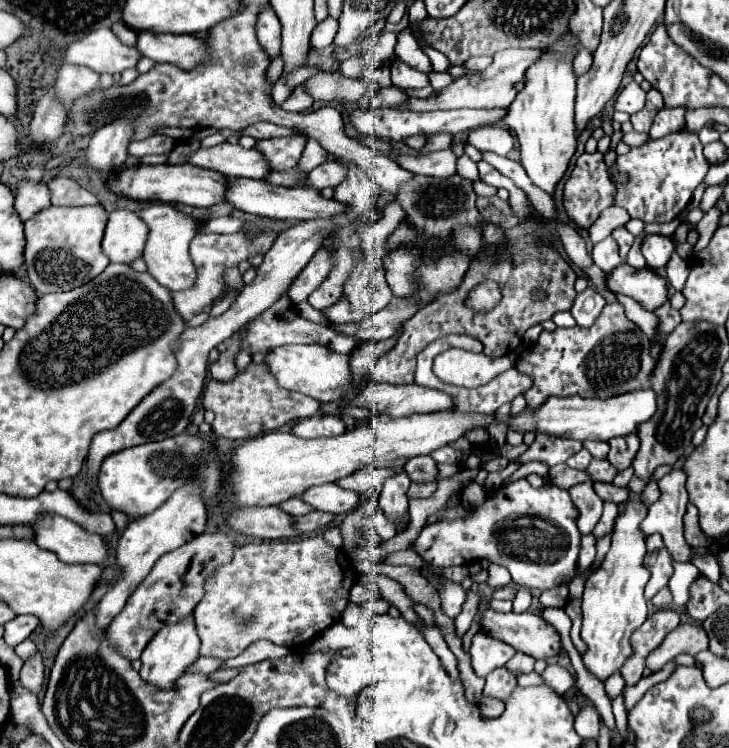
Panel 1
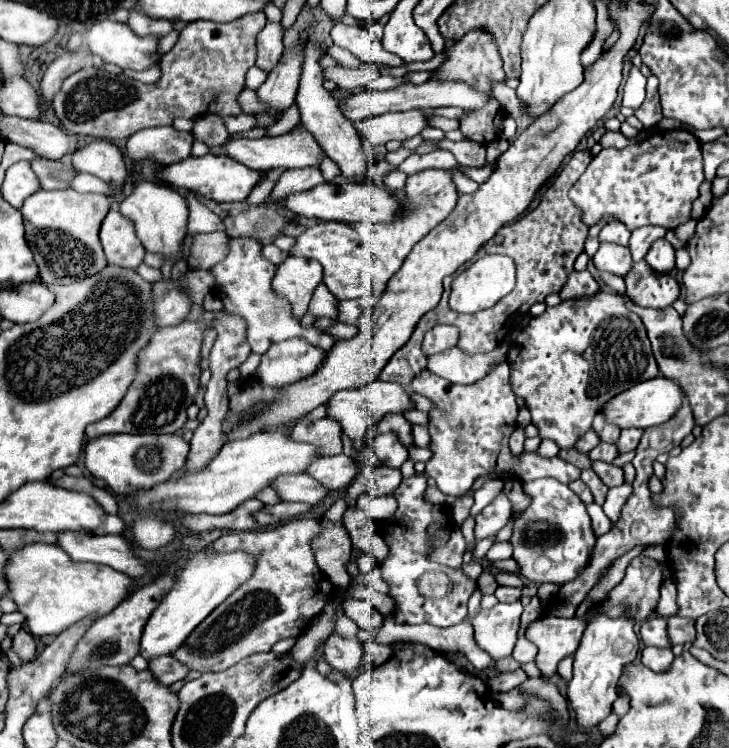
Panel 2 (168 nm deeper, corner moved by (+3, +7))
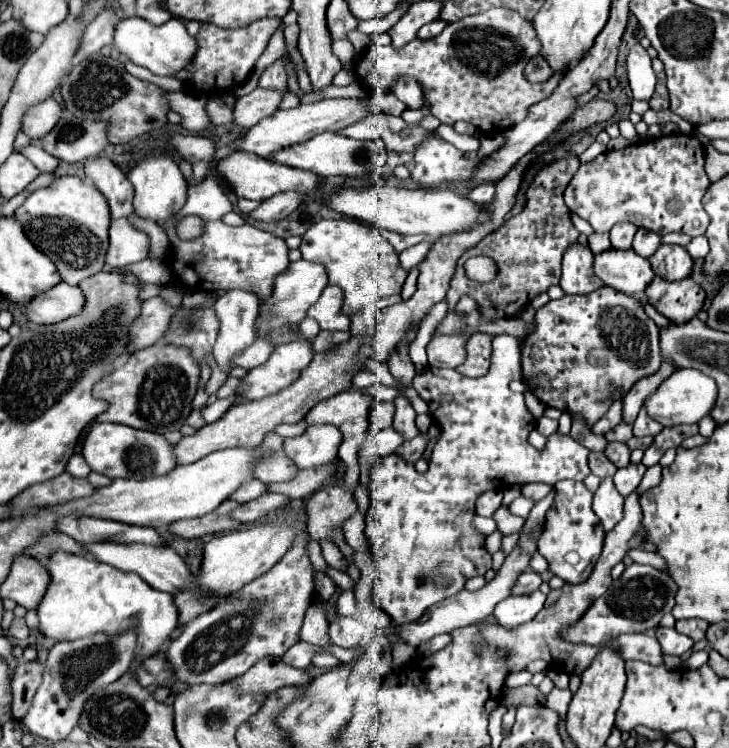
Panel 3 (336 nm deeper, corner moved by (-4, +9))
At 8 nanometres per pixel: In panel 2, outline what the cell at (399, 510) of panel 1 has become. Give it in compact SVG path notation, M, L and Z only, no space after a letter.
M386 432L386 434L376 436L372 446L374 446L378 460L390 468L400 468L404 464L404 460L408 458L408 450L398 440L396 432Z

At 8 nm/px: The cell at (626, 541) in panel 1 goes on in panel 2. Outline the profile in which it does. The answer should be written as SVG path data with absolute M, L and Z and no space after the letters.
M596 614L584 630L580 646L574 654L574 678L568 682L566 698L570 708L576 714L576 726L582 732L590 732L596 728L610 712L612 704L618 698L616 684L620 672L626 664L630 664L640 652L640 642L634 632L634 620L630 616L620 616L618 620L610 620L608 616Z

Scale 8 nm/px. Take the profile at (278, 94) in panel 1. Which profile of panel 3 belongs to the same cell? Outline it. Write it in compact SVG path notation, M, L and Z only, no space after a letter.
M255 88L251 94L237 98L235 102L235 124L241 128L251 128L263 118L269 118L279 110L283 96L289 90L263 90Z

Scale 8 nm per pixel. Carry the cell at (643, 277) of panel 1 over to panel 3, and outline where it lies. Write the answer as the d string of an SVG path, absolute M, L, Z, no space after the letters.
M655 276L655 282L647 286L645 294L649 304L655 306L671 322L691 320L701 310L705 300L705 290L691 278L685 278L683 282L667 282Z

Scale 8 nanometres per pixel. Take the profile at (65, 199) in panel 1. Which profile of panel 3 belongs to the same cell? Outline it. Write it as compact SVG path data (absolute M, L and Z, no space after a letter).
M31 144L27 148L23 148L23 156L27 156L41 172L53 172L59 166L59 160L51 154L47 154L41 146Z

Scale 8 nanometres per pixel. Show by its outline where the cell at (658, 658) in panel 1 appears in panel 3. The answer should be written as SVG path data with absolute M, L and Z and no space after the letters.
M689 618L689 620L677 620L677 624L675 624L675 628L677 628L681 634L685 634L685 636L693 638L693 642L699 642L699 640L703 640L703 638L705 638L707 626L709 626L707 622L697 620L697 618Z

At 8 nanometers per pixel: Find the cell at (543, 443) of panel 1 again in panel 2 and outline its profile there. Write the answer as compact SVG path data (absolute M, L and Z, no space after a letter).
M606 290L594 296L562 300L558 306L548 306L544 314L534 316L508 350L508 364L512 370L512 390L530 408L532 424L540 428L542 438L552 438L560 448L574 448L576 440L592 428L594 416L608 400L660 374L642 320L626 308L616 292Z

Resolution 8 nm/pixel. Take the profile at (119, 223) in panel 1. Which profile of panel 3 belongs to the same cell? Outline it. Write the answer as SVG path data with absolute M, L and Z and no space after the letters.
M127 218L111 220L107 264L123 268L133 262L141 262L149 256L149 236L137 230Z

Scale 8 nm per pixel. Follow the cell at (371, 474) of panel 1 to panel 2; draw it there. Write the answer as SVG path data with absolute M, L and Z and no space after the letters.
M346 454L328 456L328 458L316 458L308 466L306 474L312 476L316 482L320 482L324 488L344 490L356 478L358 464L352 458L348 458Z

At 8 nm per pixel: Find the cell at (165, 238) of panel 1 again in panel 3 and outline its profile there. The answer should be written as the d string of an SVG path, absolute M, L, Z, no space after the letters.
M153 154L137 162L137 166L129 172L129 180L135 188L133 214L139 218L153 220L155 224L161 224L167 218L175 216L187 200L187 182L171 154Z

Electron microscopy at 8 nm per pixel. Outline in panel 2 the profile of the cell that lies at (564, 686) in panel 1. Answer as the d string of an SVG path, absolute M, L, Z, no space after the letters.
M520 668L520 670L516 670L516 672L506 672L504 676L498 676L496 680L488 680L488 686L490 686L490 690L494 690L494 692L506 692L506 690L512 690L512 688L516 688L518 684L522 684L524 680L526 680L528 676L524 674L524 670Z

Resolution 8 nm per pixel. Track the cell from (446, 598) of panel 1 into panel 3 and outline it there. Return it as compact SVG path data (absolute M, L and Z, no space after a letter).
M475 516L473 526L475 526L483 536L489 536L491 532L495 532L495 530L497 530L495 520L493 520L493 518L483 518L483 516Z

